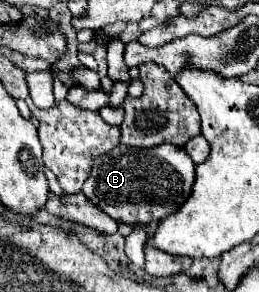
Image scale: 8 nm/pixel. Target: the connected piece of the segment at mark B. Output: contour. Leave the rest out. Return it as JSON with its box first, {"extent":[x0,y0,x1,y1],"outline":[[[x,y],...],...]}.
{"extent":[81,144,195,224],"outline":[[[119,144],[105,156],[97,156],[93,160],[91,174],[81,192],[115,222],[133,224],[137,220],[161,220],[161,216],[175,212],[185,202],[185,196],[189,196],[193,176],[195,164],[185,156],[183,148],[161,144],[157,148],[139,150]]]}

